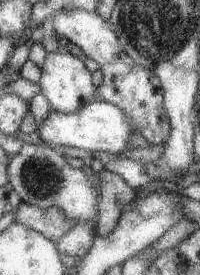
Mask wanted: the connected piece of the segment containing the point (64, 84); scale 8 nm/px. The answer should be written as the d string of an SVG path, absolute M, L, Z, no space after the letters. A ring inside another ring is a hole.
M65 48L47 52L41 67L39 81L41 93L49 101L50 109L69 114L90 104L96 95L96 87L92 84L92 74L84 66L82 59L74 56Z

